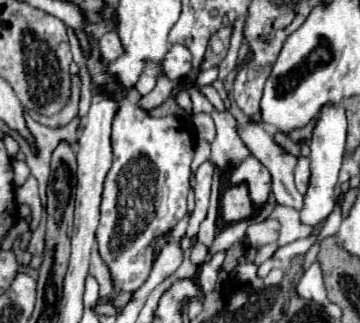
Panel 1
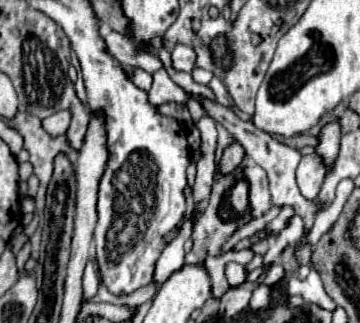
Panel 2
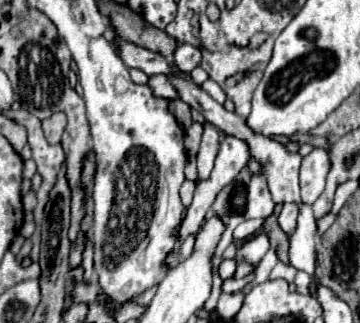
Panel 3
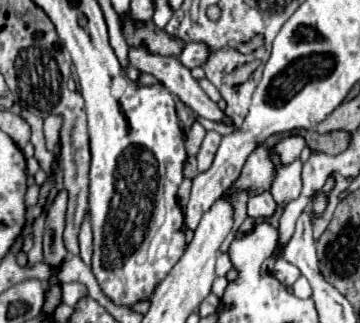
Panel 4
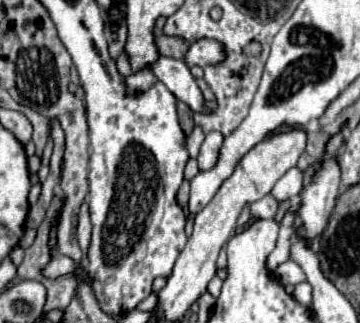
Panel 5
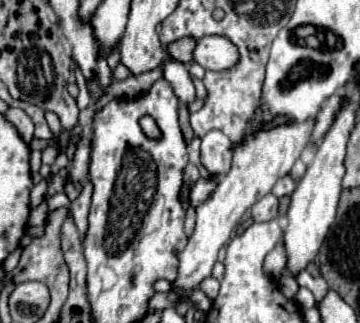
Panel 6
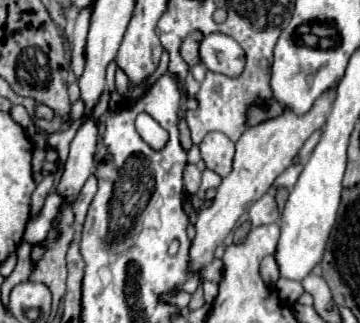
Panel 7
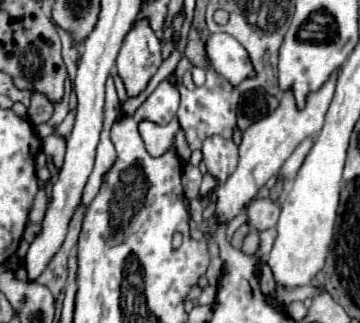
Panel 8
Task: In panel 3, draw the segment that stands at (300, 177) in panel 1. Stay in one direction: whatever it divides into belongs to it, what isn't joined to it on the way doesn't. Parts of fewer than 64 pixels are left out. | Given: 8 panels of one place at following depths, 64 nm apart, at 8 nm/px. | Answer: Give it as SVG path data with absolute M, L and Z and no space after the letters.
M314 148L300 166L300 188L302 188L302 200L312 204L324 190L326 174L330 170L330 158L328 152L322 148Z

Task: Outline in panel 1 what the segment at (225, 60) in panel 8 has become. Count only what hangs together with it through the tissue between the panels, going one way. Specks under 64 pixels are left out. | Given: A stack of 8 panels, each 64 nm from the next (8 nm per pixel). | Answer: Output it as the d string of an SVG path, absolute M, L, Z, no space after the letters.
M174 44L164 60L160 62L160 72L168 78L168 80L180 80L182 76L186 76L190 70L192 70L192 64L190 64L192 56L188 52L188 48L184 48L182 44Z

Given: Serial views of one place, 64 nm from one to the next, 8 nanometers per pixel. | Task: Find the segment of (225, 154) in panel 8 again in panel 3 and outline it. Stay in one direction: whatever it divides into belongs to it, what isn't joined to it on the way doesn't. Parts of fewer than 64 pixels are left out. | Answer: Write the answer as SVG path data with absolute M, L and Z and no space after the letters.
M204 122L202 126L204 126L204 134L198 152L198 182L208 180L218 154L218 130L210 122Z

